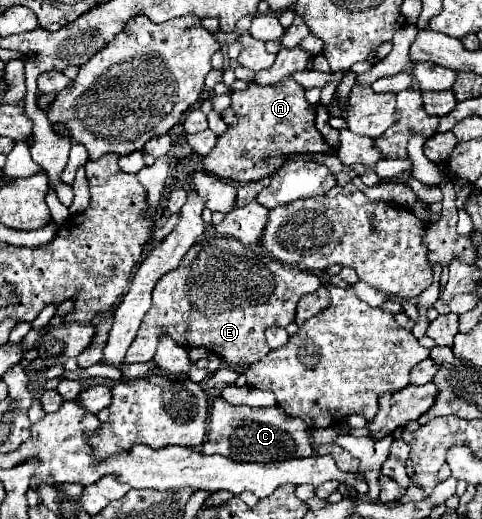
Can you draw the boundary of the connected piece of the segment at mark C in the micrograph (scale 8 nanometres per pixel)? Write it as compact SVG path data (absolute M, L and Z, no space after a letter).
M222 396L212 400L208 442L202 446L202 454L222 454L236 462L280 462L290 458L312 456L310 430L300 418L288 416L280 406L276 408L250 408L228 404Z

